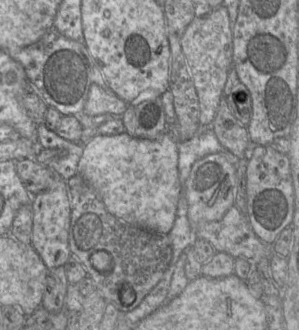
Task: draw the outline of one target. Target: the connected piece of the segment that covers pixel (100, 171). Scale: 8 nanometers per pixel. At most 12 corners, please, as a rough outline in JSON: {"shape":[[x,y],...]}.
{"shape":[[97,134],[77,174],[113,216],[170,232],[175,139]]}

